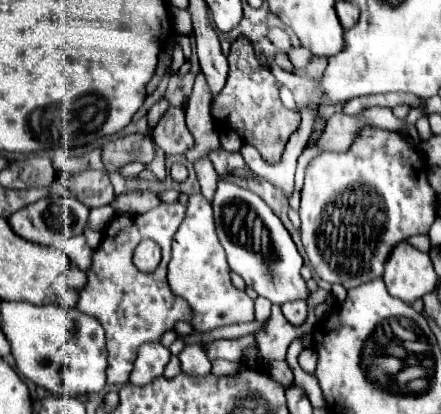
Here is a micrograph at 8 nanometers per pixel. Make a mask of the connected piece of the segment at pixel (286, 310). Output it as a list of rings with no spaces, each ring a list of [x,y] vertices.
[[[294,300],[294,302],[288,302],[282,306],[282,314],[286,316],[286,320],[290,324],[304,324],[306,320],[306,302],[304,300]]]

